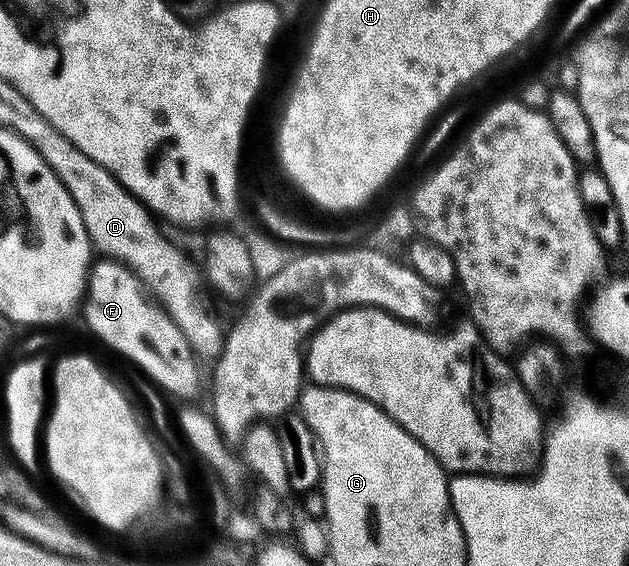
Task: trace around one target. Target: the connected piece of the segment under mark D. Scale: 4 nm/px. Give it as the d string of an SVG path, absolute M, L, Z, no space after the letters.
M44 117L26 141L45 159L77 203L92 246L98 252L100 249L104 258L119 261L139 276L139 280L171 316L173 323L177 323L177 327L187 336L192 350L200 358L218 358L223 351L225 329L224 326L219 326L218 319L211 314L211 309L207 306L207 297L203 294L204 278L197 265L195 267L159 230L160 222L149 208L138 197L128 192L109 170L89 159Z

